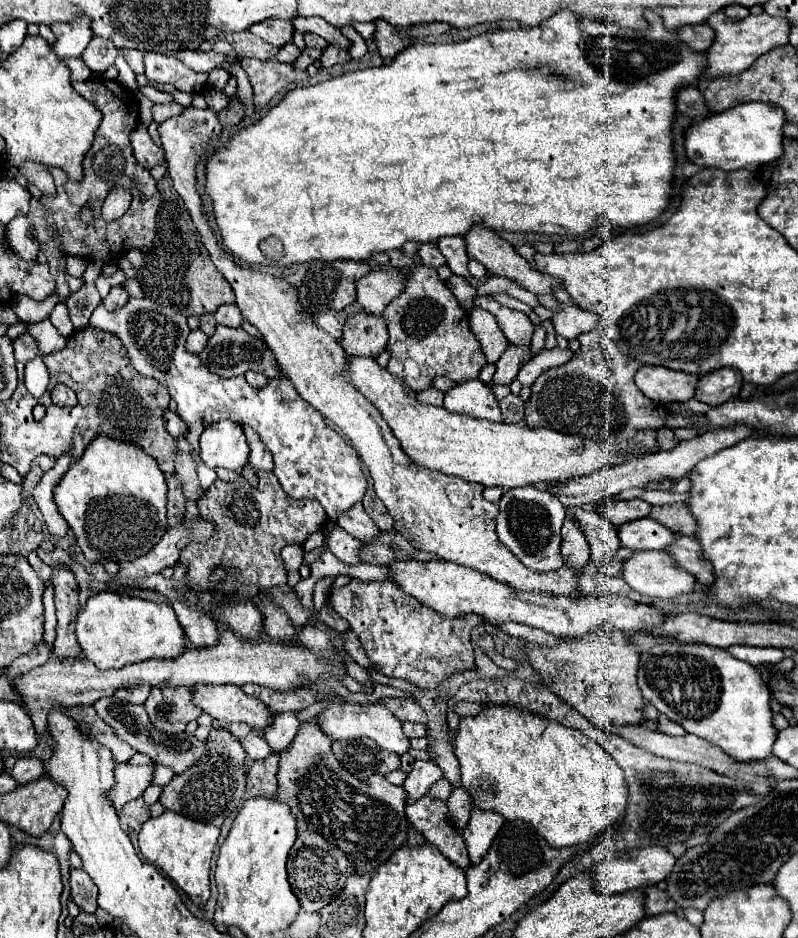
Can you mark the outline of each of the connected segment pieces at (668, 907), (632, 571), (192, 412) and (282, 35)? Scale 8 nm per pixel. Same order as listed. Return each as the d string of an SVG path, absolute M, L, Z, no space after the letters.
M655 886L647 888L645 898L645 912L647 914L663 914L663 912L675 912L677 904L671 900L671 896L665 890L659 890Z
M665 550L635 552L633 558L625 562L621 576L639 594L657 596L663 600L689 594L697 584L697 578L679 568L673 556Z
M129 298L125 306L113 312L99 304L93 310L89 324L93 328L107 328L119 336L133 368L143 376L153 376L169 390L171 398L177 402L177 414L189 424L187 442L193 446L193 458L199 466L203 488L209 488L217 480L217 474L215 470L205 468L199 460L199 436L203 428L227 419L255 428L261 442L273 454L275 476L291 498L319 500L331 520L337 520L339 512L345 512L351 504L363 500L367 480L361 472L355 448L347 438L339 436L325 424L321 412L297 394L289 378L273 378L267 386L253 388L243 376L221 378L213 374L203 366L199 356L185 350L185 340L191 332L187 316L173 306L157 304L151 298Z
M281 18L263 20L263 24L253 24L249 30L255 36L259 36L275 46L285 46L287 42L291 42L291 36L293 36L293 24L289 20L281 20Z

